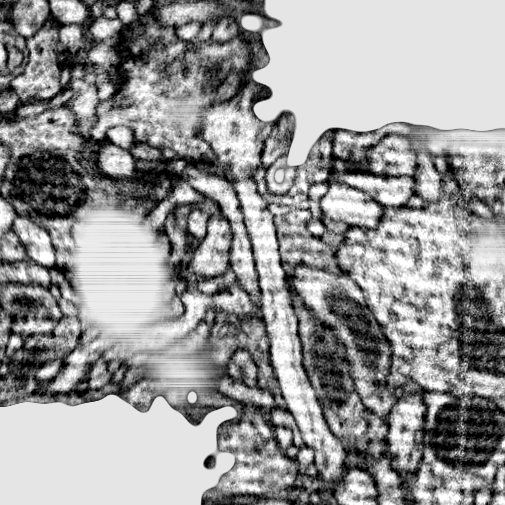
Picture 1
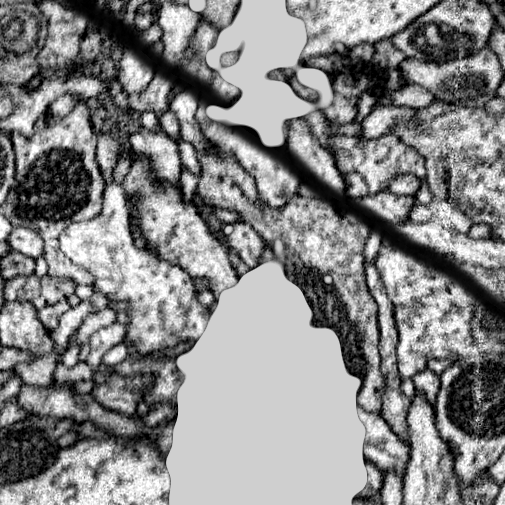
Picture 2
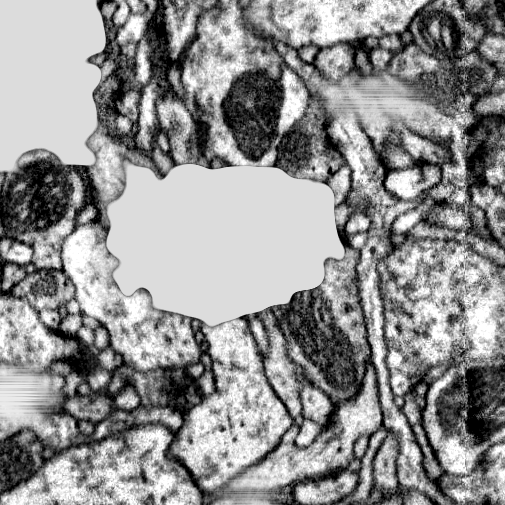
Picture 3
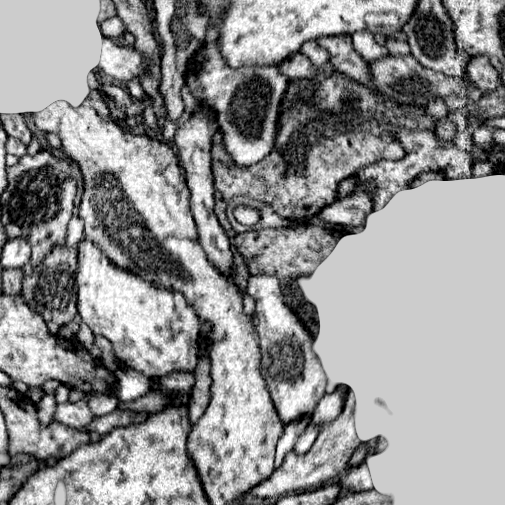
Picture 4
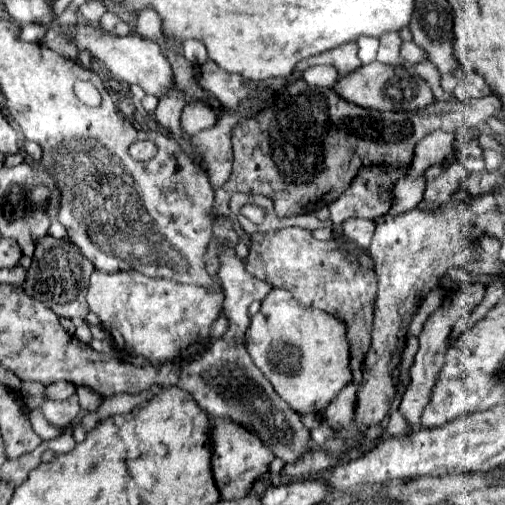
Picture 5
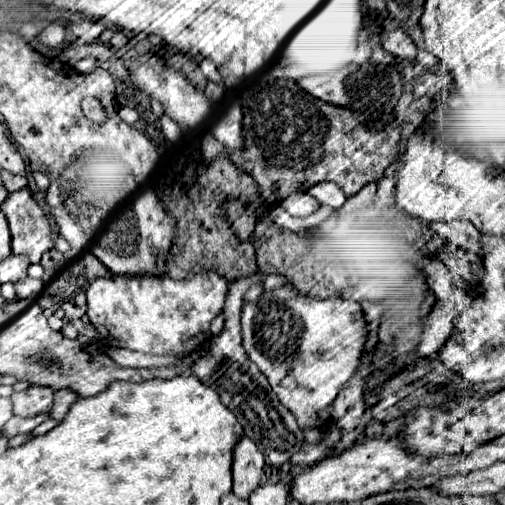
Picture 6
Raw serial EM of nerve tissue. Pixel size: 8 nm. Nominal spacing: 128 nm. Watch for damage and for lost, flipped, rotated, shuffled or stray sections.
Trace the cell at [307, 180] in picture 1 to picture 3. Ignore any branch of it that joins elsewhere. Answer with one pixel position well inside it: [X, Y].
[339, 186]

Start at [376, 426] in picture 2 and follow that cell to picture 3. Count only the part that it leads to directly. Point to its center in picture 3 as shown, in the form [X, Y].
[317, 408]

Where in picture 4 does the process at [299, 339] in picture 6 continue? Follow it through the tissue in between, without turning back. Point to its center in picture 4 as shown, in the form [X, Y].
[299, 382]

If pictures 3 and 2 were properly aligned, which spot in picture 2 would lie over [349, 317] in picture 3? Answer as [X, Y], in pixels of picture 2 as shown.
[363, 299]

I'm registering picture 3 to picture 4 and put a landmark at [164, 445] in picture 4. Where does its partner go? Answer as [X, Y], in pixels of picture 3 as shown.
[159, 434]

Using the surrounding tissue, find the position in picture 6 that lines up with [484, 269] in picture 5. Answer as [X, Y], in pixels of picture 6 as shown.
[475, 264]

